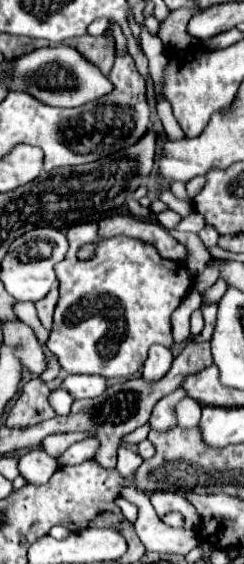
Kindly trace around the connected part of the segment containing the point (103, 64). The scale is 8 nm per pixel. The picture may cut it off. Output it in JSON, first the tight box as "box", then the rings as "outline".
{"box":[70,28,116,74],"outline":[[[110,28],[110,34],[102,34],[102,36],[90,36],[90,34],[84,34],[84,36],[78,36],[78,38],[72,38],[70,42],[72,48],[76,48],[86,60],[90,60],[92,64],[96,64],[102,74],[110,74],[110,68],[114,64],[114,54],[116,54],[116,42],[114,42],[114,36],[112,36],[112,28]]]}

